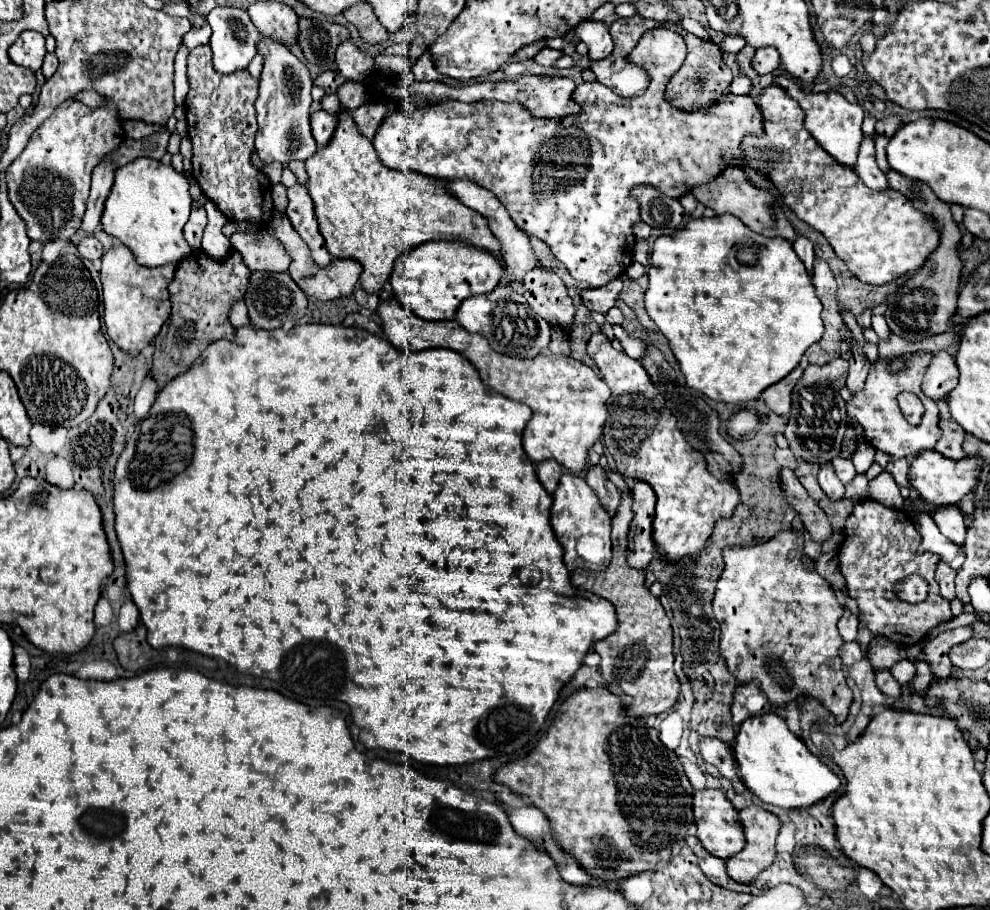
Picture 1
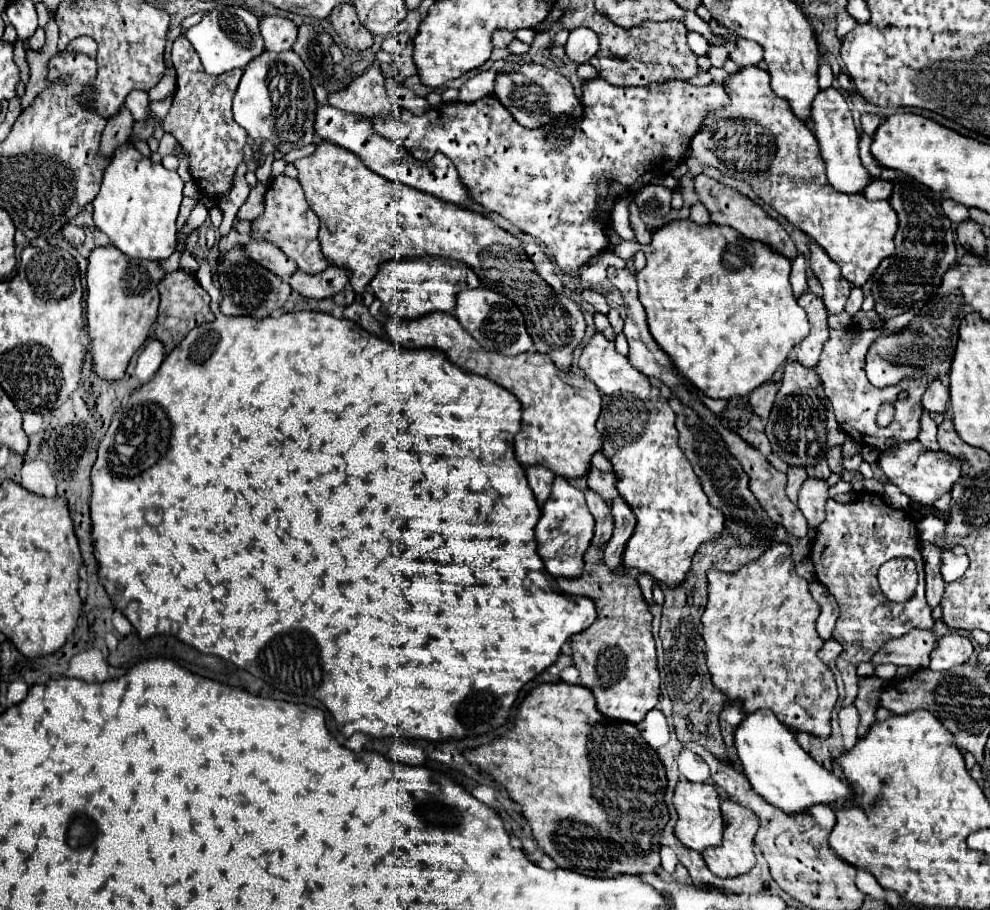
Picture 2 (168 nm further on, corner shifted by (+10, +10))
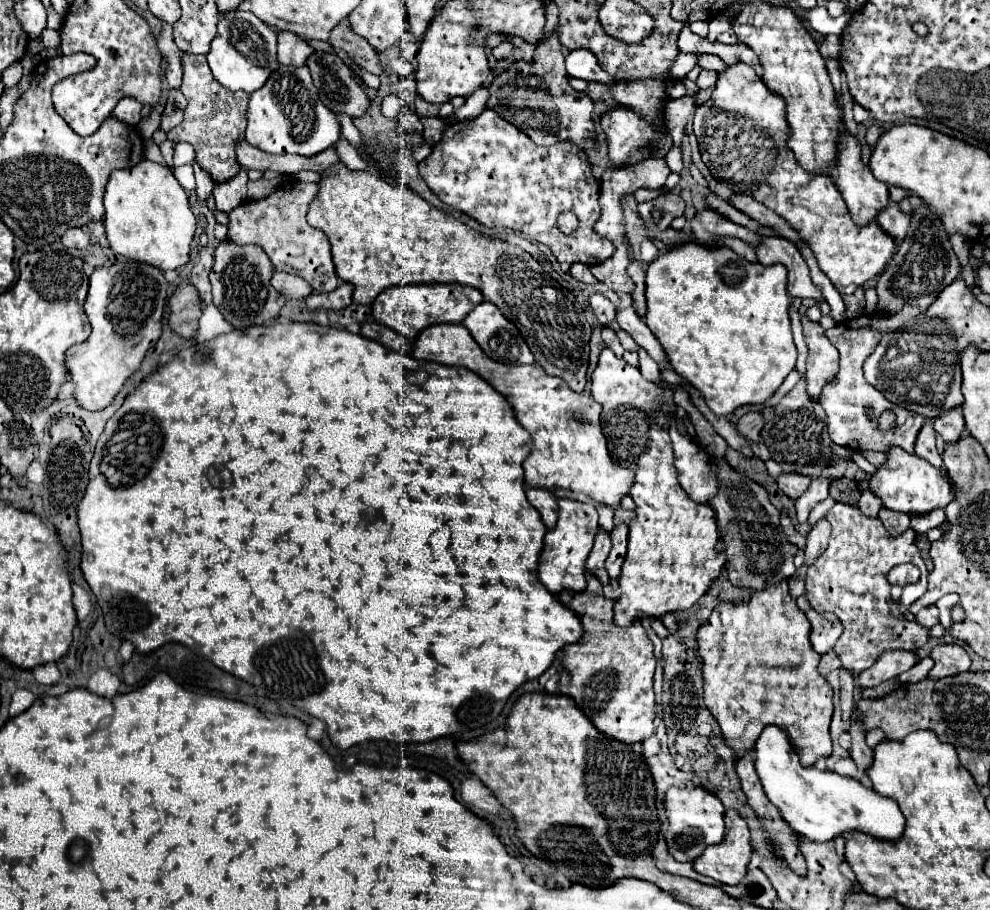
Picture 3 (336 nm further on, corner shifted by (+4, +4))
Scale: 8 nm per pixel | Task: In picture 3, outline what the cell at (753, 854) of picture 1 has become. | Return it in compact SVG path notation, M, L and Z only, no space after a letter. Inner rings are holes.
M727 818L725 840L719 846L705 848L703 856L693 862L693 868L721 884L739 884L747 874L747 864L753 854L749 838L751 834L745 820L737 820L729 828Z

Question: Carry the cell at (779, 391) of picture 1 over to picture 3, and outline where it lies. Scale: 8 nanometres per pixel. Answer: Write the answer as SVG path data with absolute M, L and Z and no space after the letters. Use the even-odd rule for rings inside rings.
M747 412L745 416L739 418L737 422L737 430L749 438L749 440L759 440L759 434L761 434L761 428L765 424L765 418L761 412Z

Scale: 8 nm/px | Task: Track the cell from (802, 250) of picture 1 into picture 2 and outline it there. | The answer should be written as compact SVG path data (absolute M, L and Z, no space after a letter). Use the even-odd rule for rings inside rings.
M799 256L793 266L791 266L791 274L789 274L789 282L791 282L791 288L793 288L793 296L795 300L801 298L801 294L809 288L807 286L807 280L805 280L805 268L807 268L807 260L803 256Z

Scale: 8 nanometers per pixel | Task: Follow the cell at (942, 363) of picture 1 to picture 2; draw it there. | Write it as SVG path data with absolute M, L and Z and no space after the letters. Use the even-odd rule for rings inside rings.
M941 380L929 382L927 392L923 394L923 410L931 414L947 414L949 412L949 388L943 386Z

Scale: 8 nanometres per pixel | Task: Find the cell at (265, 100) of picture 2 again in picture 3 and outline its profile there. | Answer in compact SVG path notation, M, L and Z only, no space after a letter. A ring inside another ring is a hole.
M279 66L267 82L251 92L247 108L247 132L245 140L251 146L261 148L269 154L299 154L315 156L331 148L339 140L337 116L319 100L307 66Z

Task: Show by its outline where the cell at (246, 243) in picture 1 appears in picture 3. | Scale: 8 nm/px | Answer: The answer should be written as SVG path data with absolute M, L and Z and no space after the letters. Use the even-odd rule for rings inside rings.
M275 270L273 276L271 276L271 284L279 292L283 292L287 298L293 298L293 300L295 298L305 298L307 294L313 292L309 288L309 284L301 276L297 276L293 272L279 272L279 270Z

